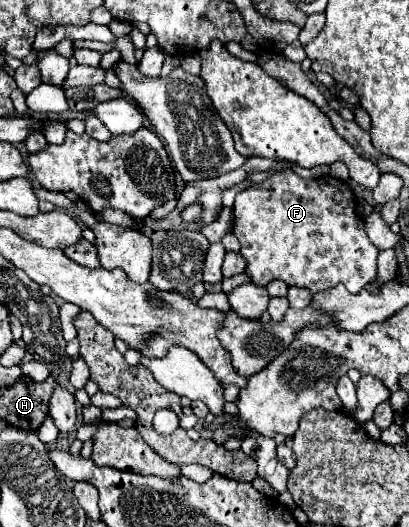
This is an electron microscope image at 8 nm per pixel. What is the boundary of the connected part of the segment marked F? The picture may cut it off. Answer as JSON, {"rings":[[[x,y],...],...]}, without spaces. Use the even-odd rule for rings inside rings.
{"rings":[[[292,170],[278,172],[272,178],[236,194],[232,232],[240,240],[240,254],[246,258],[246,274],[256,286],[284,280],[290,286],[308,288],[312,296],[316,296],[320,292],[328,292],[336,284],[344,284],[348,292],[356,294],[360,288],[376,280],[378,248],[368,240],[364,224],[356,214],[356,196],[344,180],[336,180],[332,176],[304,180]]]}

